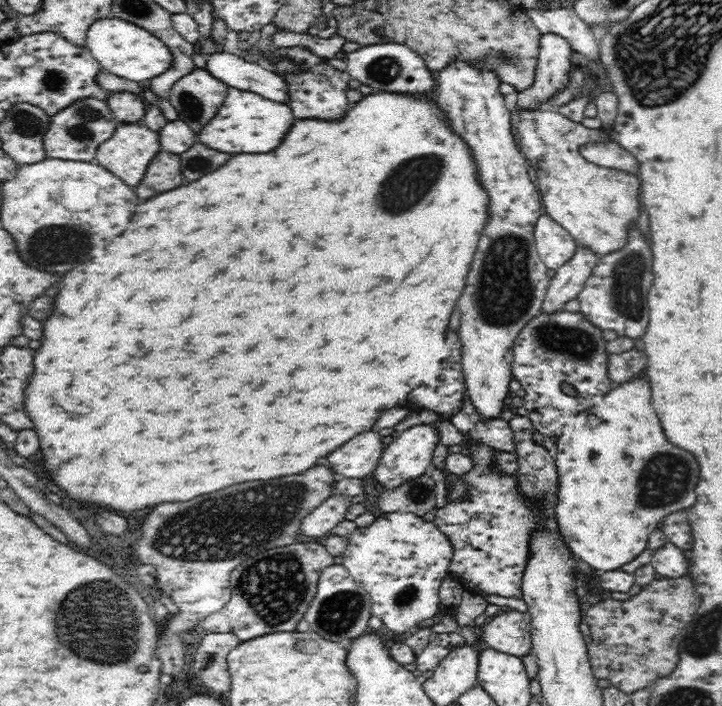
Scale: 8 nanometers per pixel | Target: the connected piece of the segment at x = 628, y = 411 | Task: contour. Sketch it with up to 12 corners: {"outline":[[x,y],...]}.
{"outline":[[648,382],[566,424],[554,524],[598,574],[696,502]]}

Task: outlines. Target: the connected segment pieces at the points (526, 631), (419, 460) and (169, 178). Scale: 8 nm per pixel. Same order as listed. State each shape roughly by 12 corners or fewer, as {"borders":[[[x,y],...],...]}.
{"borders":[[[499,612],[482,630],[490,649],[531,652],[531,616]],[[412,426],[385,446],[372,474],[396,490],[429,474],[439,432]],[[160,151],[136,188],[140,198],[182,186],[180,156]]]}

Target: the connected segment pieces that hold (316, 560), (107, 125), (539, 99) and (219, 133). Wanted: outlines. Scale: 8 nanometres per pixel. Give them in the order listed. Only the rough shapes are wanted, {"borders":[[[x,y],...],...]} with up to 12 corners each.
{"borders":[[[319,543],[266,550],[232,572],[201,621],[240,642],[296,631],[335,558]],[[76,101],[51,117],[48,158],[90,162],[119,122],[107,101]],[[559,34],[539,40],[533,85],[518,93],[519,110],[545,107],[562,90],[573,48]],[[227,86],[200,132],[208,148],[270,152],[292,126],[288,106]]]}

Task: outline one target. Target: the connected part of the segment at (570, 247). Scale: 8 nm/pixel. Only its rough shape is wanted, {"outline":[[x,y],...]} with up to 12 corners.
{"outline":[[547,215],[533,233],[551,271],[568,262],[578,244]]}

